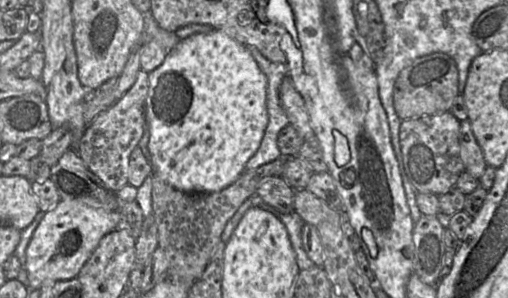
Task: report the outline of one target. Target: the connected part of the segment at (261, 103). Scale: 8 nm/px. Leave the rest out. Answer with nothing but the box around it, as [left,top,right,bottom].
[145,29,267,193]

